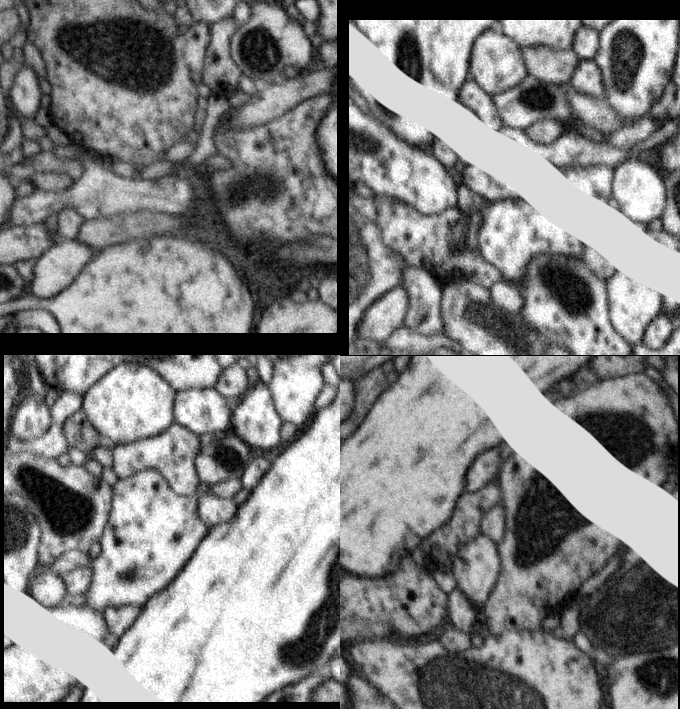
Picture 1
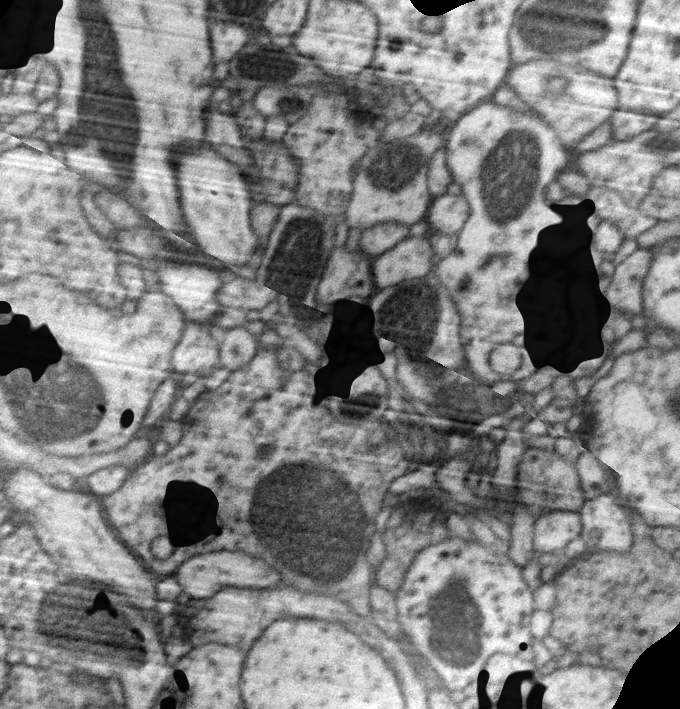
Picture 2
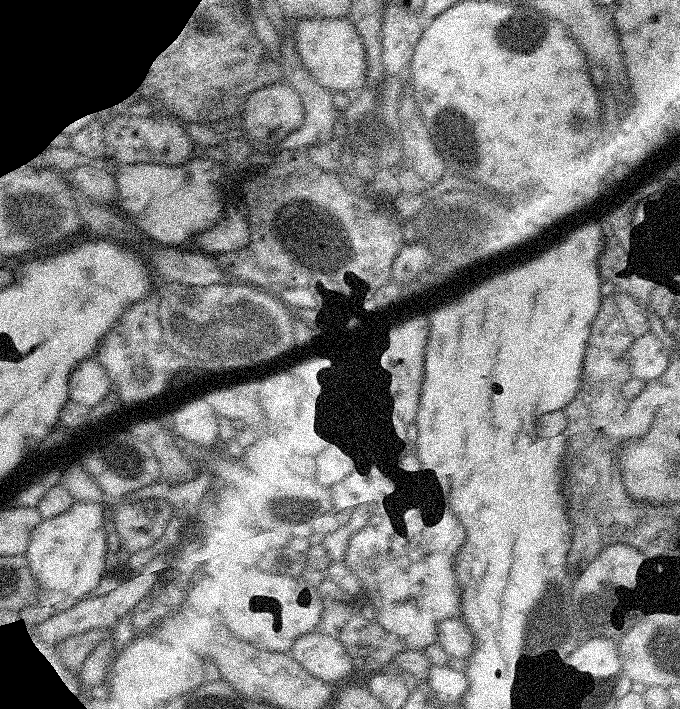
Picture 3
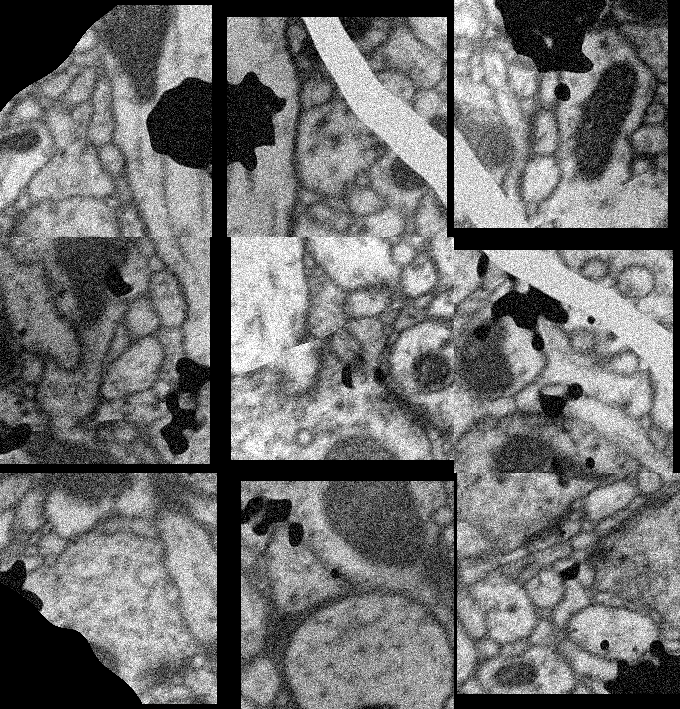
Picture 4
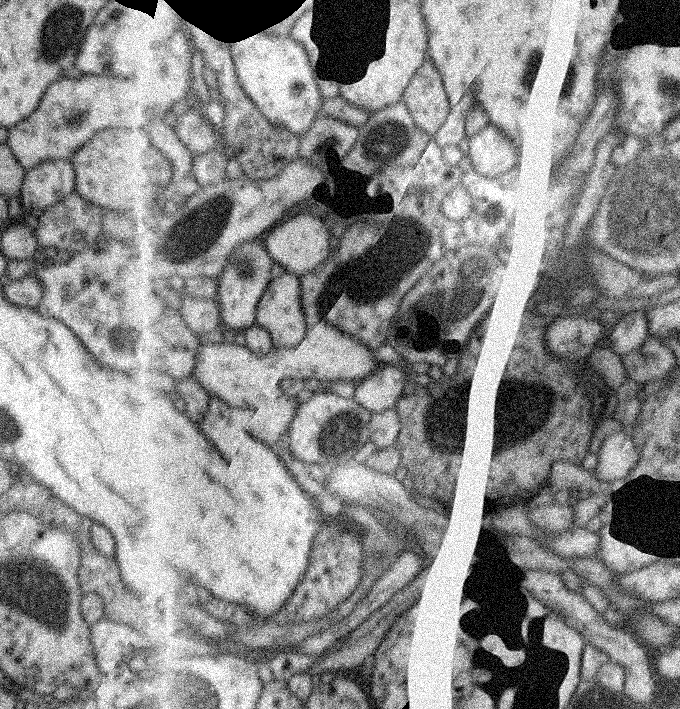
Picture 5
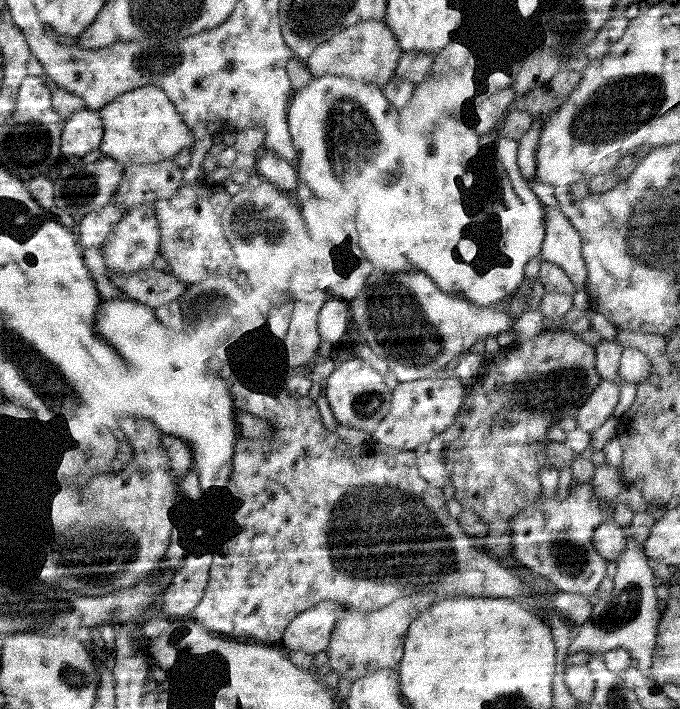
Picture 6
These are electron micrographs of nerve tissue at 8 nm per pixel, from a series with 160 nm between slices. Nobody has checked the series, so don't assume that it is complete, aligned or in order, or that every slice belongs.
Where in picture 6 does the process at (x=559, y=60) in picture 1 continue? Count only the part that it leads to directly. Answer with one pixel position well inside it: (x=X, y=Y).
(x=453, y=59)

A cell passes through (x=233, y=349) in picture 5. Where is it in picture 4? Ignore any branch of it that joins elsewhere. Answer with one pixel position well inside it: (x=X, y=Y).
(x=355, y=256)

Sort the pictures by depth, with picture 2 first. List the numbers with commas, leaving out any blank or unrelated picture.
2, 6, 4, 1, 5, 3

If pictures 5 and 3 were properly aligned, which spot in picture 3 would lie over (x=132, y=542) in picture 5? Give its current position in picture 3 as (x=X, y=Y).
(x=541, y=397)

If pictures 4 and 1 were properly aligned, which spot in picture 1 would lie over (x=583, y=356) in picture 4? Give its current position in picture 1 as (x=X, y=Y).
(x=502, y=320)

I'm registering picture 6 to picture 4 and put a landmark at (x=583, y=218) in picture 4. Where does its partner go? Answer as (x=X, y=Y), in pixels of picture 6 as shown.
(x=395, y=233)

